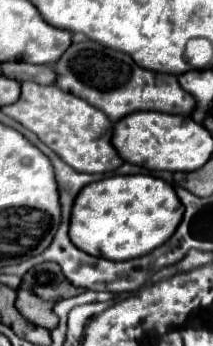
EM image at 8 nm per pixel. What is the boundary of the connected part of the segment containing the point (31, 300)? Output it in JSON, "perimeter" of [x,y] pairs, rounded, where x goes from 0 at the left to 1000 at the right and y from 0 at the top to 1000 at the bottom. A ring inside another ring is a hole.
{"perimeter":[[[192,760],[164,766],[99,812],[80,835],[80,893],[89,905],[136,922],[155,939],[258,951],[268,945],[268,910],[249,905],[249,887],[268,870],[343,858],[390,847],[399,835],[333,824],[305,795],[286,789],[286,772],[268,760]]]}

